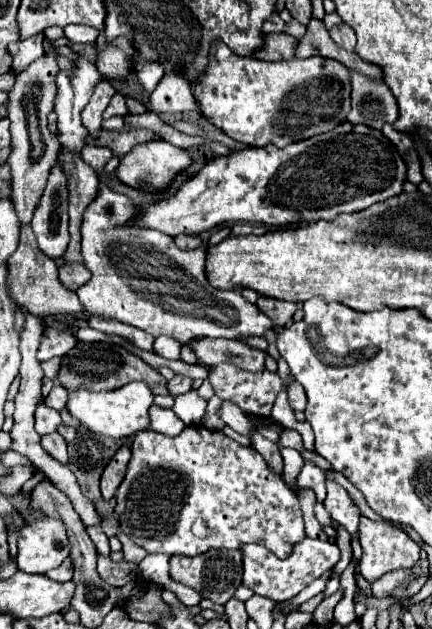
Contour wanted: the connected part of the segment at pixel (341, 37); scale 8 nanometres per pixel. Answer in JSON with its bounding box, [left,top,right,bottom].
[330,24,356,50]

